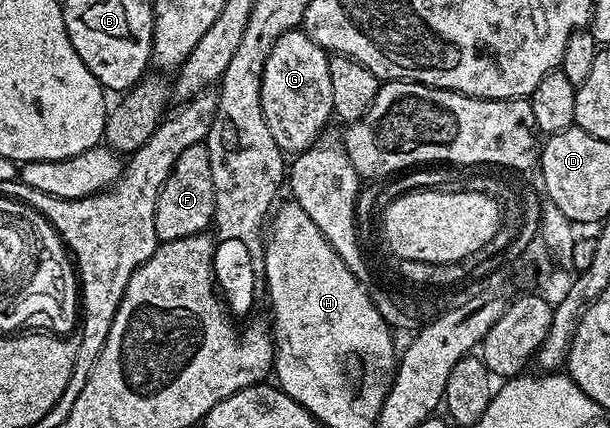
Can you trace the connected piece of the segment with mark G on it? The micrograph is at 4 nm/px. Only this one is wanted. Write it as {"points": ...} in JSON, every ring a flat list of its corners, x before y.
{"points":[[302,28,291,29,287,33,283,33,277,39,277,43,269,51,269,59,265,63,265,69,263,71,263,78,261,79,261,111,265,111,265,123,269,123,269,131,273,131,275,136,275,142,277,147,283,150,287,155,298,155,303,152,304,149,309,149,320,140,323,128,327,125,327,120,332,120,333,114,331,108,333,107,333,86,329,83,329,63,331,57,326,49,320,47,308,33,303,32]]}

